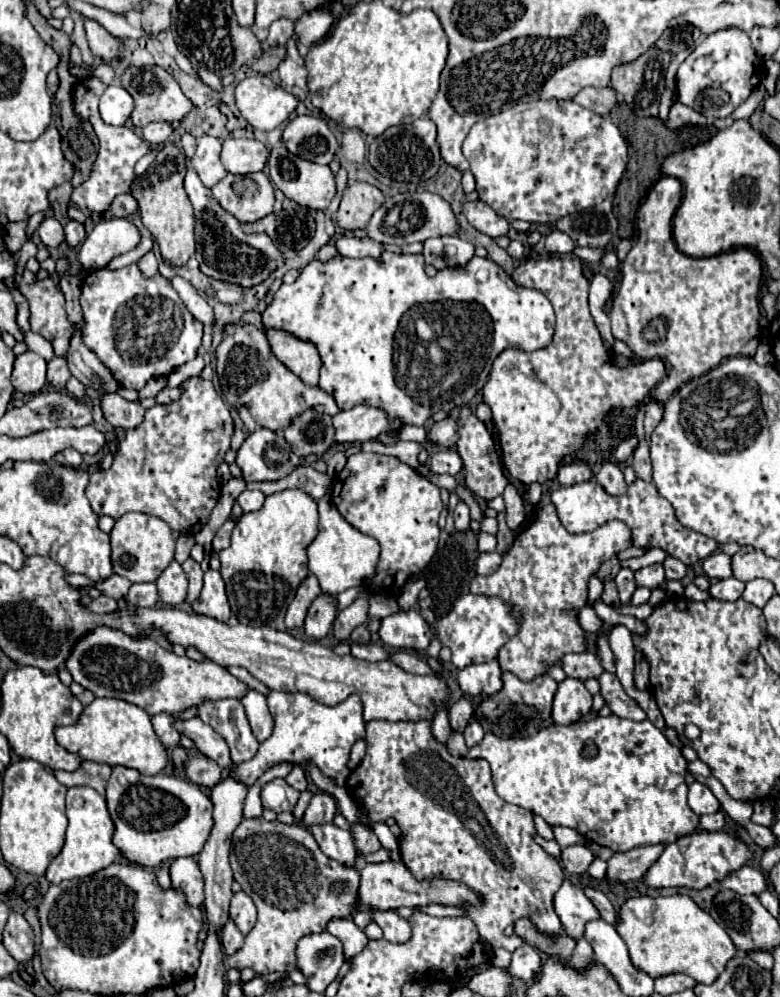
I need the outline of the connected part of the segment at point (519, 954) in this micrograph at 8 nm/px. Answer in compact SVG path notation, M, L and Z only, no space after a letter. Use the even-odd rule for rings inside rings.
M522 945L512 953L512 961L508 965L508 973L512 973L512 977L518 977L520 981L532 981L542 969L542 961L536 953L534 947L530 945Z

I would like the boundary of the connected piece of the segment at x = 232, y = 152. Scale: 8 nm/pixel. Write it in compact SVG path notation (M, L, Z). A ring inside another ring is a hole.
M226 139L222 143L222 163L228 173L250 175L262 171L268 155L268 147L256 139Z

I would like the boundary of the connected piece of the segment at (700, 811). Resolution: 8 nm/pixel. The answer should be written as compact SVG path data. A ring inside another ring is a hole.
M692 783L688 787L688 805L696 815L710 815L710 813L716 813L720 809L718 799L702 783Z

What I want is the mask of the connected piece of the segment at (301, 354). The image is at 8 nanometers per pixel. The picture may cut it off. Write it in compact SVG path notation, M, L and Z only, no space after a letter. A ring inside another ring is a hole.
M270 329L266 331L268 343L272 353L290 369L296 377L300 377L306 385L318 385L318 371L320 371L320 355L316 347L308 341L300 341L286 331Z

